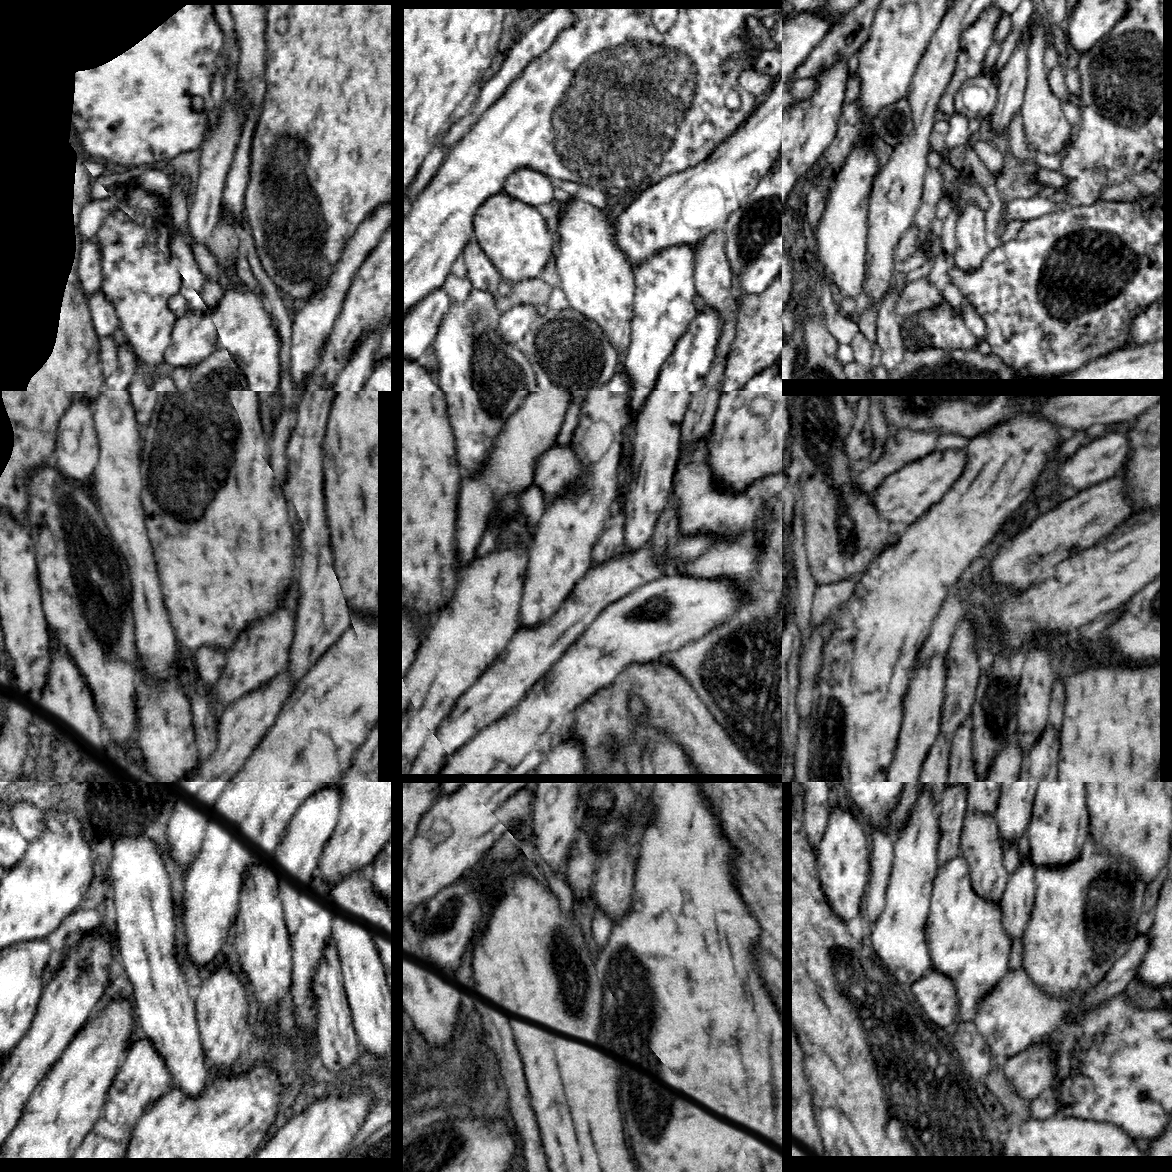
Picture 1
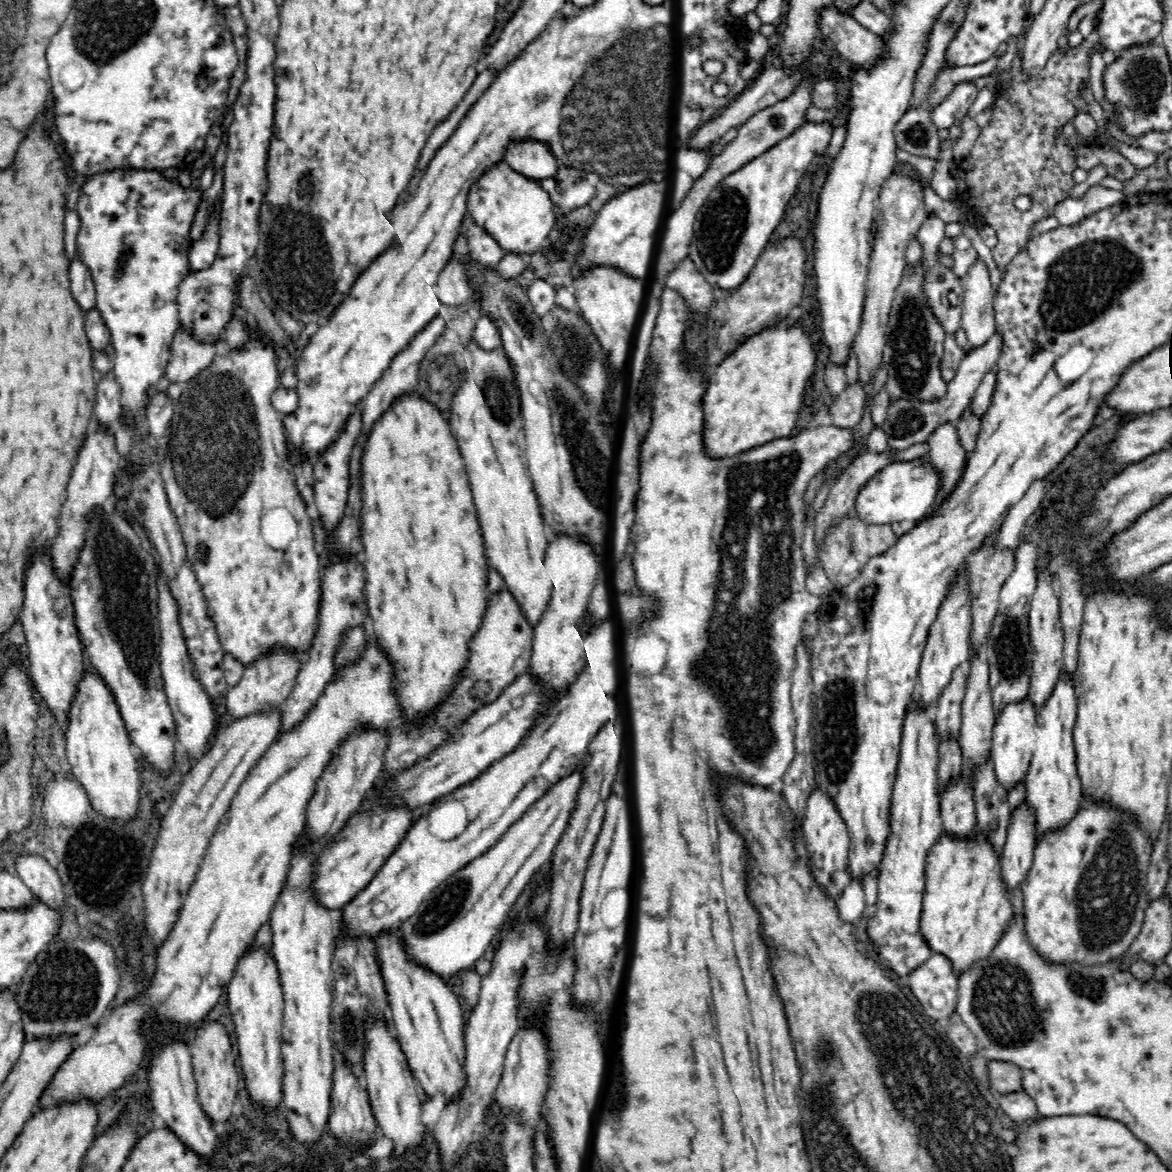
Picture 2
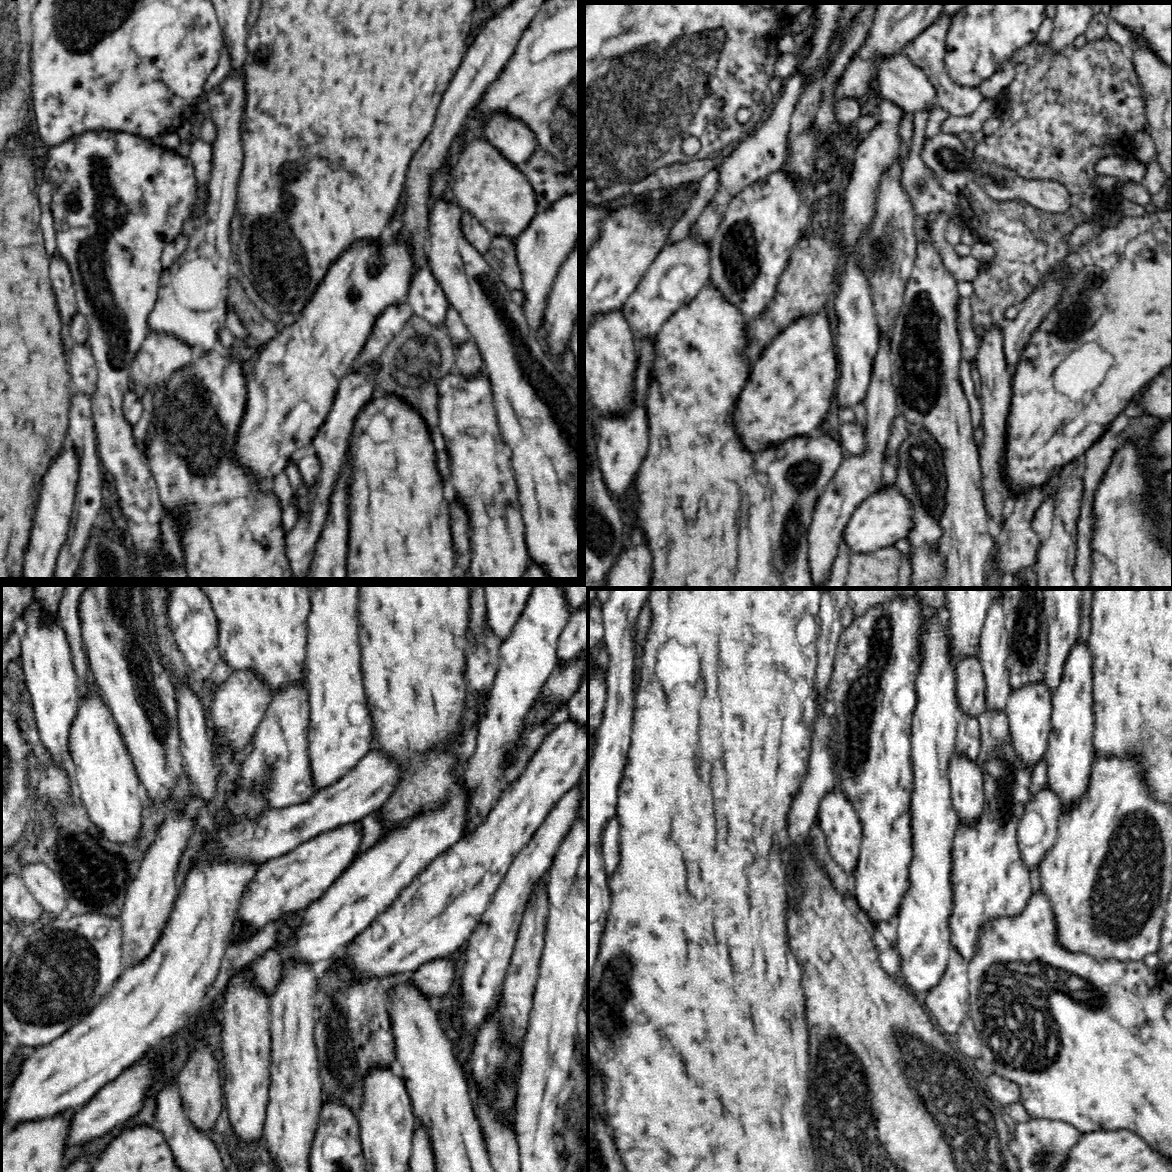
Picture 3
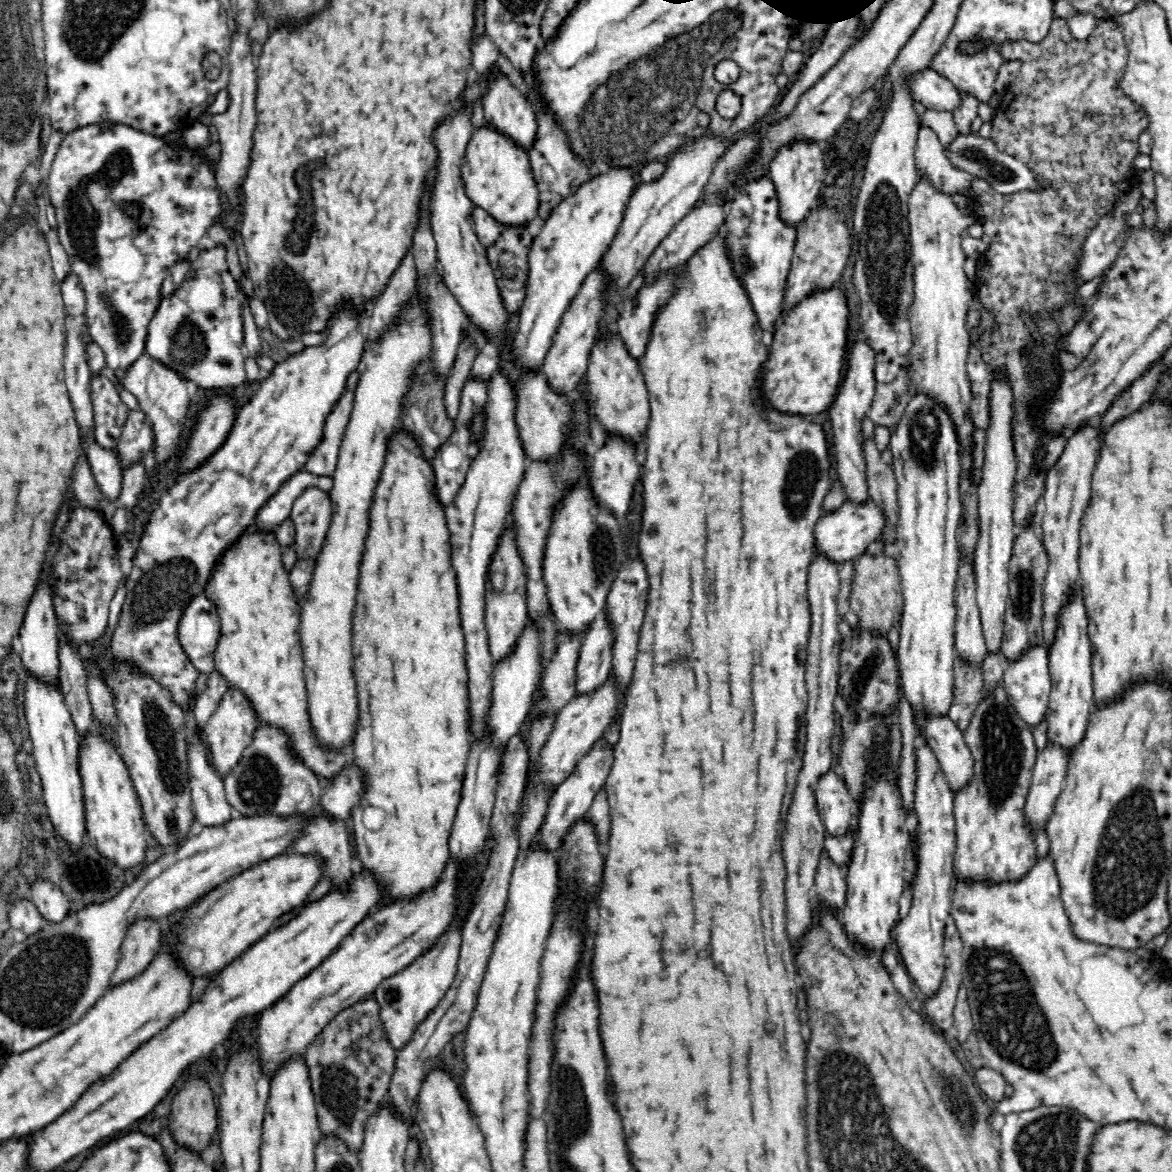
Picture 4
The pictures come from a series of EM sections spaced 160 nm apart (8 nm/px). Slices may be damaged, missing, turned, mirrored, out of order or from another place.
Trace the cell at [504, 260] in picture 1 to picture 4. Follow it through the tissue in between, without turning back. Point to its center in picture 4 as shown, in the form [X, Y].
[497, 176]

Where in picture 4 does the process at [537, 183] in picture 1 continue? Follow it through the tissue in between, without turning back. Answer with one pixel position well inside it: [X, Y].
[507, 110]

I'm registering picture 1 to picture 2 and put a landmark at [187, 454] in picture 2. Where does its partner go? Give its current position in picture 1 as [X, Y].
[164, 459]

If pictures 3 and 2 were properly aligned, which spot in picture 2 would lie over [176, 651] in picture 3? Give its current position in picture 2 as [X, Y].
[182, 663]

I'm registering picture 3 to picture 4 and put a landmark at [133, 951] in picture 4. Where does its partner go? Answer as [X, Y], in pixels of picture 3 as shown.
[135, 951]

